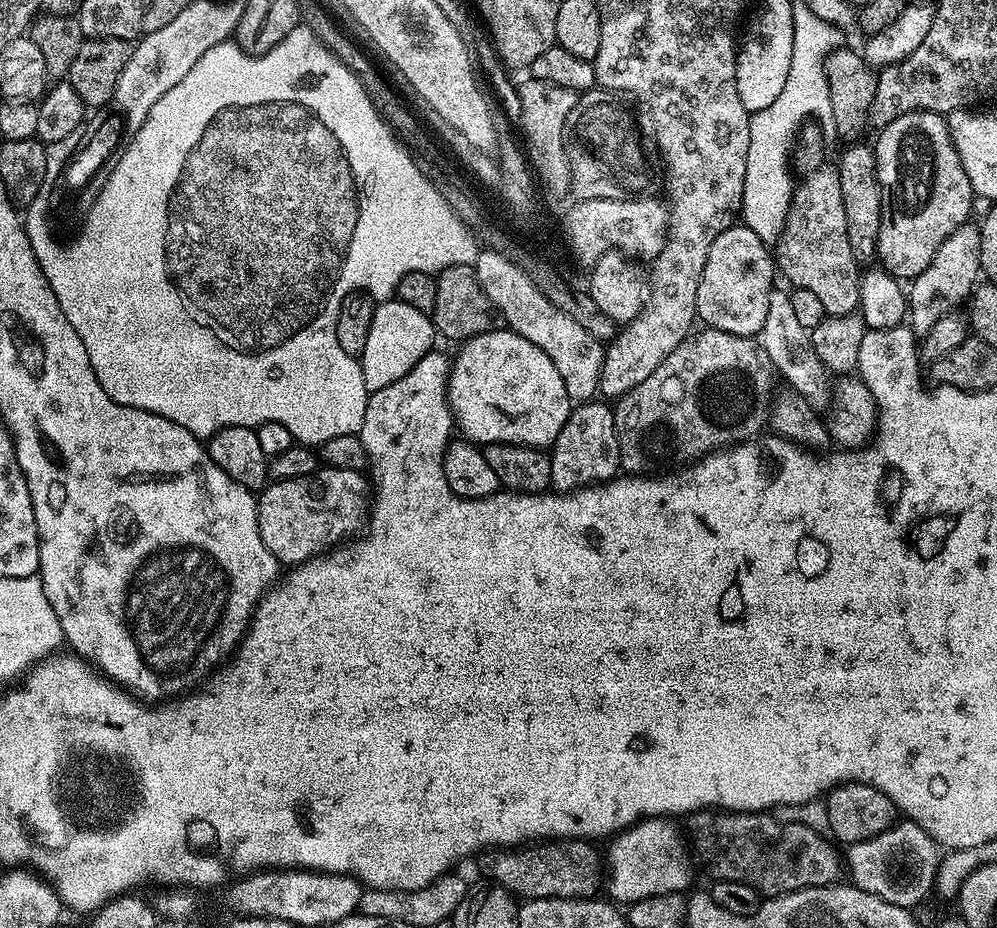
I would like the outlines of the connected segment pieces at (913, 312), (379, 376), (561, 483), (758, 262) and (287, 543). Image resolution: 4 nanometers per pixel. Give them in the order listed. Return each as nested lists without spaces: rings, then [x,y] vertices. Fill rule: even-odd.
[[[969,222],[942,244],[934,256],[934,262],[926,266],[926,270],[922,270],[922,274],[918,274],[907,289],[910,327],[917,337],[923,338],[944,316],[953,315],[956,307],[971,297],[972,289],[981,276],[980,229],[975,223]]]
[[[395,298],[379,301],[370,322],[366,346],[359,357],[363,382],[368,392],[371,394],[382,390],[383,387],[390,386],[391,382],[402,378],[403,374],[408,373],[428,351],[433,349],[434,338],[436,339],[436,331],[427,313]]]
[[[580,402],[573,407],[568,416],[562,434],[550,450],[550,488],[553,493],[567,494],[579,492],[582,488],[591,488],[607,484],[617,479],[620,467],[620,447],[616,433],[616,413],[611,407],[597,402]]]
[[[733,223],[732,227],[722,230],[714,242],[710,242],[710,254],[706,254],[706,266],[702,266],[702,278],[698,282],[696,295],[696,314],[705,320],[709,329],[745,338],[755,337],[766,322],[766,309],[770,303],[770,294],[774,290],[772,279],[778,276],[778,268],[772,265],[769,245],[765,244],[754,230],[744,227],[743,223]]]
[[[320,466],[314,474],[309,476],[272,480],[259,493],[256,509],[258,510],[258,530],[262,534],[262,542],[266,550],[270,550],[270,554],[274,554],[274,558],[281,565],[301,566],[335,549],[343,541],[340,540],[343,536],[355,537],[357,535],[355,532],[363,524],[365,527],[370,516],[370,480],[363,472]]]

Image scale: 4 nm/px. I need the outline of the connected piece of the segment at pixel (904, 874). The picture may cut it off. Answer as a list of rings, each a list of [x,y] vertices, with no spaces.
[[[907,818],[893,823],[892,827],[874,838],[847,845],[846,848],[846,866],[852,870],[850,880],[855,887],[909,910],[922,903],[928,891],[933,891],[939,864],[936,841],[928,837],[922,826]]]

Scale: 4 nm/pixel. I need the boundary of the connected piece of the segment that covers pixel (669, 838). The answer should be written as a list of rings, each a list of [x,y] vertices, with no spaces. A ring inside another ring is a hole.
[[[645,818],[611,837],[608,868],[612,871],[612,888],[616,891],[614,900],[617,905],[627,906],[642,898],[685,891],[684,887],[692,880],[693,861],[685,841],[682,836],[680,841],[672,824],[675,823],[668,818]]]

